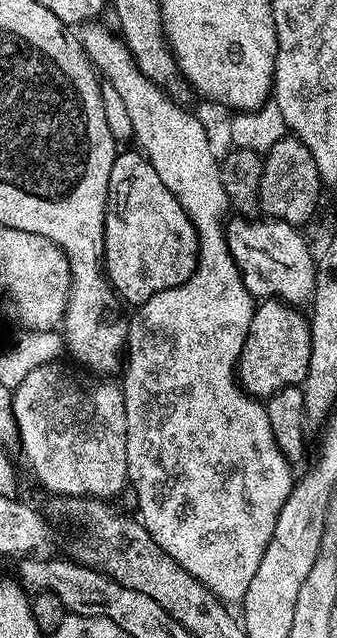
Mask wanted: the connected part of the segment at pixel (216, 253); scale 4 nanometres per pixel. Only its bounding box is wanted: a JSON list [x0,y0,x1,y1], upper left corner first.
[79,23,294,603]

